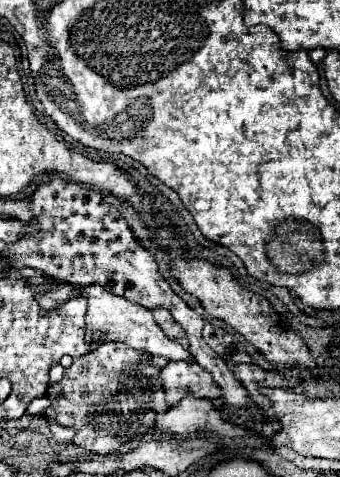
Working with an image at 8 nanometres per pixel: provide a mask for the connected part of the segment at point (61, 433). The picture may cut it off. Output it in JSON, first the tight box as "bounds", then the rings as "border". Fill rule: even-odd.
{"bounds":[49,424,73,444],"border":[[[53,424],[53,426],[49,426],[49,428],[51,428],[51,434],[53,434],[53,438],[55,438],[57,442],[61,442],[61,444],[71,444],[73,434],[71,434],[67,428],[61,428],[61,426],[57,426],[57,424]]]}

